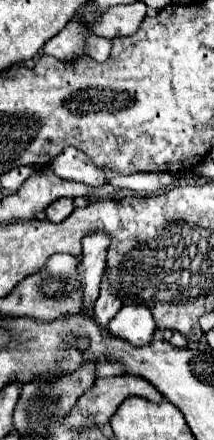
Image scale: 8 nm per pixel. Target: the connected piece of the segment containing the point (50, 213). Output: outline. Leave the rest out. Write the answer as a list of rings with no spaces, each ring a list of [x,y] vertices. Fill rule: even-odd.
[[[64,197],[64,199],[58,199],[52,205],[48,205],[48,209],[44,213],[46,213],[46,219],[56,223],[56,221],[64,221],[72,211],[74,211],[74,201]]]

